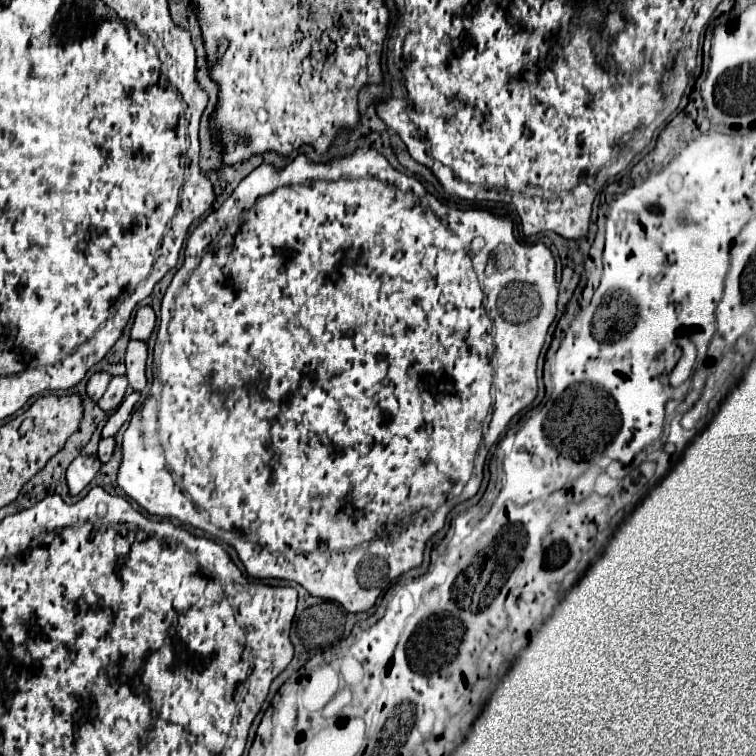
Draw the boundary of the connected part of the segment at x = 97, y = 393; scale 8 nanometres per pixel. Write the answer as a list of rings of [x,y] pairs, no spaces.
[[[94,373],[86,385],[86,395],[92,399],[92,401],[98,401],[104,391],[106,391],[106,385],[110,381],[110,375],[108,373]]]

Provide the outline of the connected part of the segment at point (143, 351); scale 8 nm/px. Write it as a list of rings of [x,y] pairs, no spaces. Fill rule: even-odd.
[[[130,341],[126,349],[126,377],[134,391],[142,391],[146,387],[146,357],[148,349],[142,341]]]

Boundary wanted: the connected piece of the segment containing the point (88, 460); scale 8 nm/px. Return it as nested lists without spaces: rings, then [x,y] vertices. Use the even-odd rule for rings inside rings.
[[[80,455],[78,459],[72,461],[72,465],[66,469],[66,483],[68,483],[68,493],[78,495],[98,473],[100,461],[96,455],[84,457]]]

